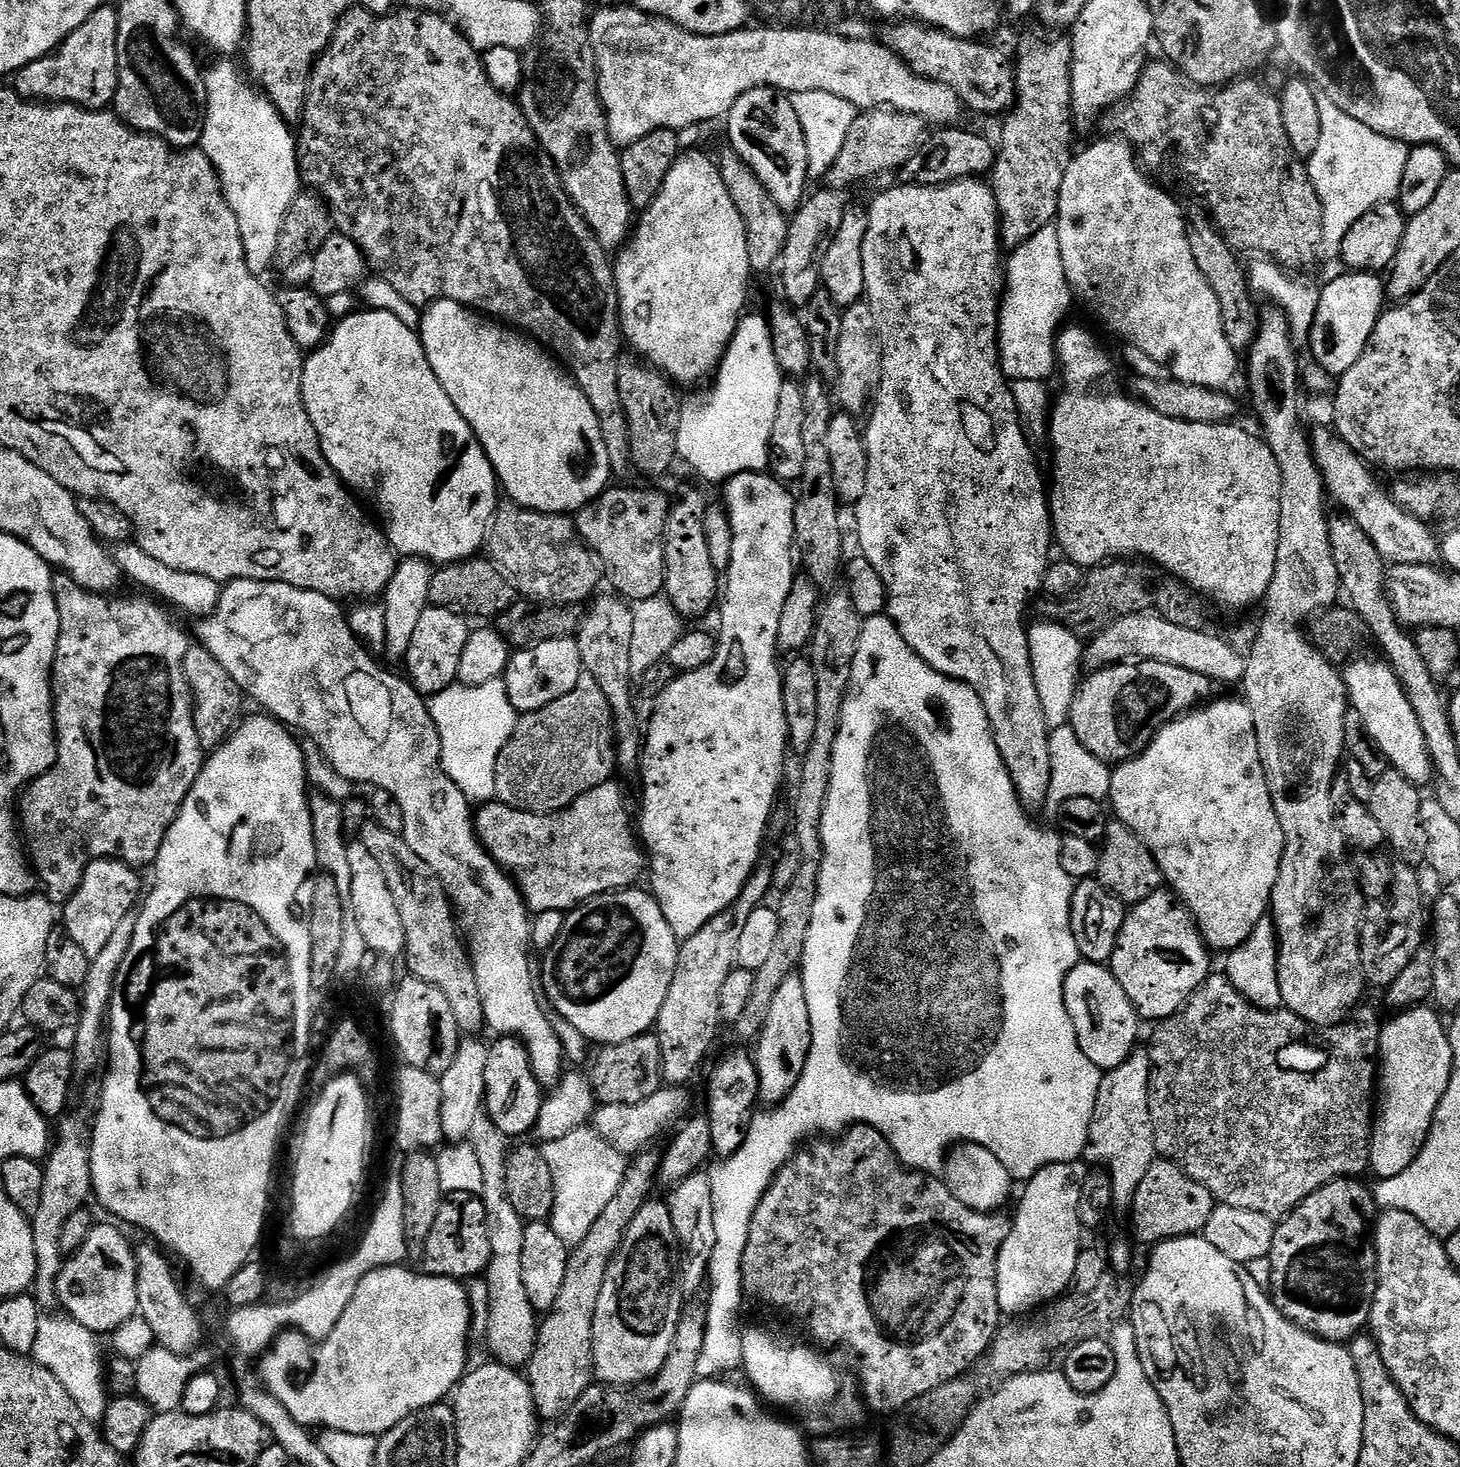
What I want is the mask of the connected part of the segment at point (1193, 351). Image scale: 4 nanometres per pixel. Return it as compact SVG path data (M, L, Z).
M1104 138L1097 144L1089 146L1085 152L1077 151L1073 155L1070 166L1062 178L1062 190L1058 198L1058 214L1054 221L1058 230L1058 246L1062 250L1062 266L1066 270L1068 285L1072 288L1073 297L1080 300L1113 332L1116 336L1121 336L1125 345L1142 350L1154 362L1164 365L1170 373L1171 379L1181 380L1190 386L1202 386L1206 388L1227 389L1228 383L1232 380L1232 375L1236 372L1237 351L1232 349L1228 339L1224 334L1222 326L1222 312L1218 306L1218 298L1214 298L1214 290L1210 290L1210 282L1202 278L1202 270L1198 270L1198 265L1194 263L1194 254L1190 254L1188 245L1188 225L1185 213L1180 213L1180 208L1176 205L1176 200L1172 196L1167 196L1156 185L1151 184L1144 175L1145 169L1138 163L1137 153L1131 144L1123 138Z

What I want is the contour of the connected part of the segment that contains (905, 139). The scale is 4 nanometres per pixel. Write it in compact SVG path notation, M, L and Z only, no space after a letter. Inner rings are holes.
M892 109L861 111L848 129L838 160L828 171L827 187L846 190L850 188L850 184L860 184L863 180L872 180L875 176L882 175L883 172L895 173L900 170L921 145L922 128L924 122L916 115L906 115L905 112Z

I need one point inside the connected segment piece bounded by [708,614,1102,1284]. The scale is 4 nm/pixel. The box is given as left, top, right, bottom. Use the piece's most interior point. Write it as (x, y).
(934, 968)

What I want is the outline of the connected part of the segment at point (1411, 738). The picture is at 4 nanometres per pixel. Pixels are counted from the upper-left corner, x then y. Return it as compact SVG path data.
M1364 658L1353 659L1342 672L1351 711L1360 717L1368 737L1395 771L1404 775L1411 784L1427 785L1432 779L1432 760L1428 756L1421 727L1418 726L1418 718L1394 670L1380 658L1377 660L1360 659Z

